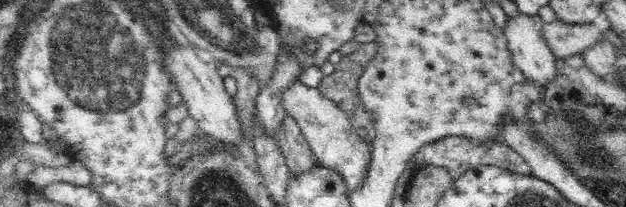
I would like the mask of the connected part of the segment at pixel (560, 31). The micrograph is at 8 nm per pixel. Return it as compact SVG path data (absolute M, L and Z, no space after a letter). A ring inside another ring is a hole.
M559 17L543 25L543 34L555 57L581 53L584 47L602 40L601 31L592 22L570 23Z

